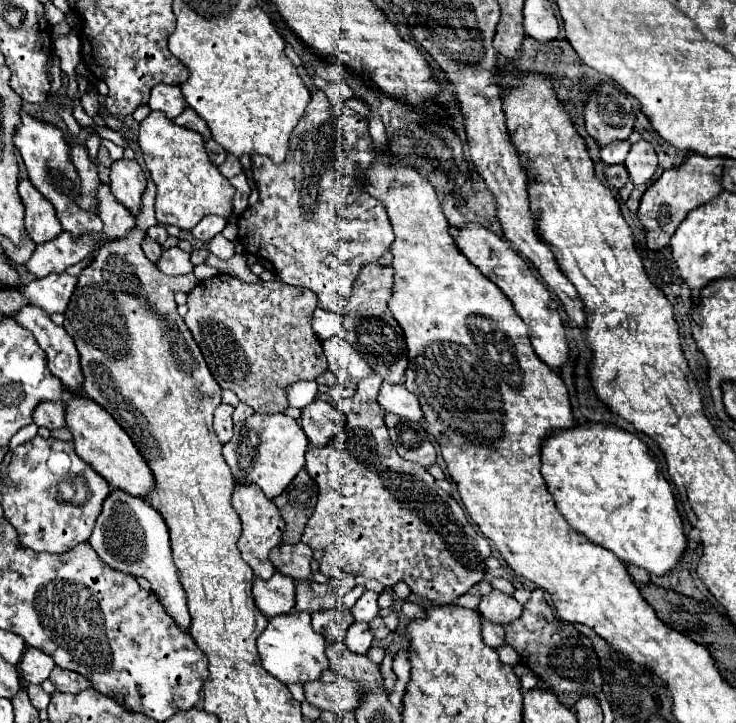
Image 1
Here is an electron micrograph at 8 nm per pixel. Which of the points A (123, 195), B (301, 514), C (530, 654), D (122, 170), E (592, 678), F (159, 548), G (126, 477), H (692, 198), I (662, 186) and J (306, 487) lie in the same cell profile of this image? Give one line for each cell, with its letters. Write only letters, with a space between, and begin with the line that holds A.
A D
B J
C E
F
G
H I

